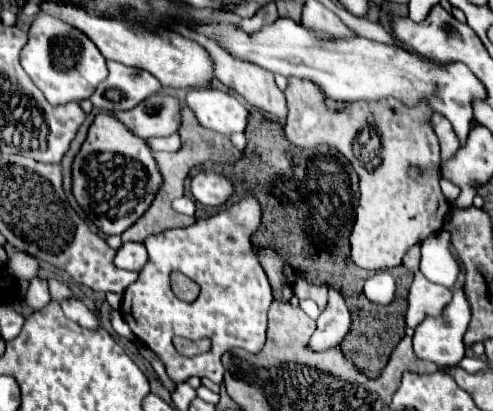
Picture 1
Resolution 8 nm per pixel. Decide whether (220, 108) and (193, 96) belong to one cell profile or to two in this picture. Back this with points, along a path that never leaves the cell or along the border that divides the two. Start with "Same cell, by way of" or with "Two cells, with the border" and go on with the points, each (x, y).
Same cell, by way of (207, 100)

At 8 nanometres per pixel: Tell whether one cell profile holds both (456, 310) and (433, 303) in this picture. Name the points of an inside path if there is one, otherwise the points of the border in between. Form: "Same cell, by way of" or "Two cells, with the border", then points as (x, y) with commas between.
Two cells, with the border (414, 329), (416, 329), (427, 317), (439, 315), (439, 313), (441, 313), (441, 311), (443, 311), (443, 309), (451, 302), (452, 293)

